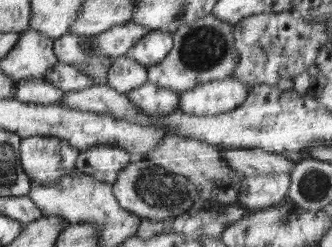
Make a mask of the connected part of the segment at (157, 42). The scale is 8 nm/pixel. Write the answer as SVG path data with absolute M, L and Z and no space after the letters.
M154 30L144 34L131 48L126 50L126 56L144 68L159 63L168 55L168 51L172 47L171 33Z

